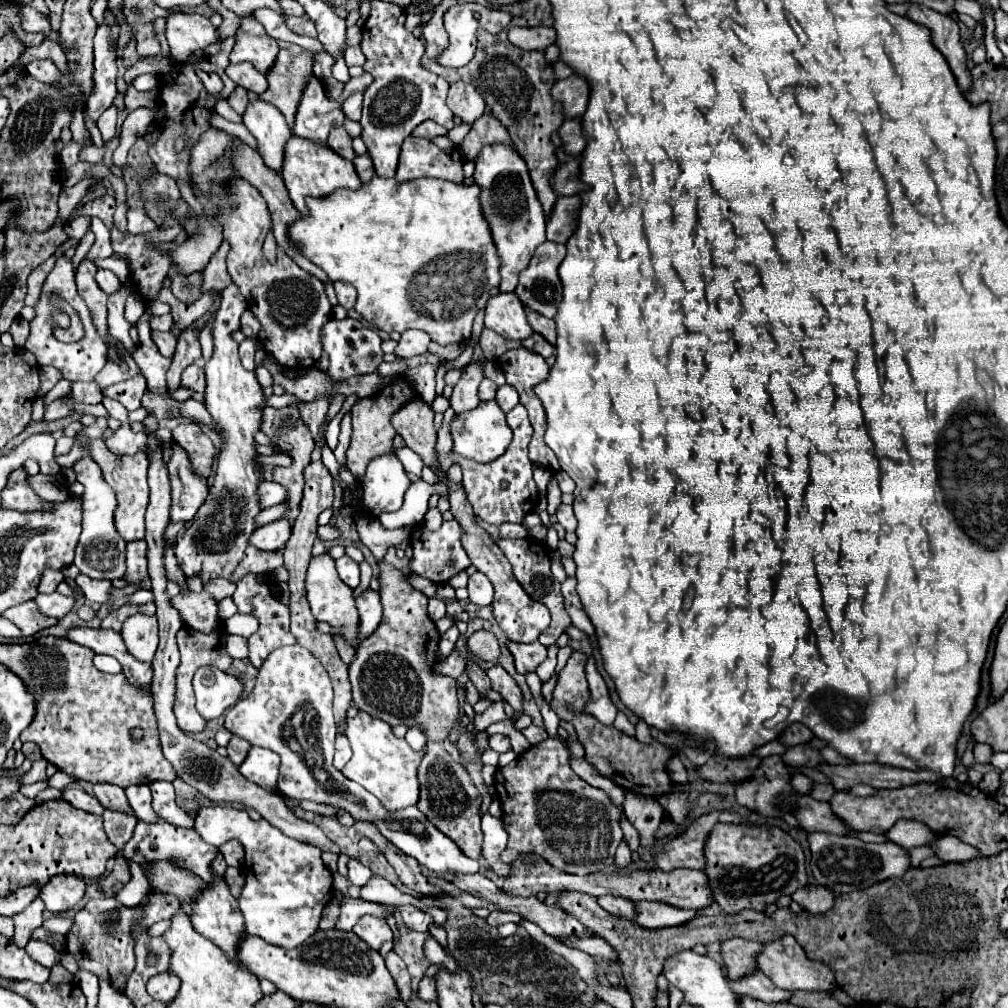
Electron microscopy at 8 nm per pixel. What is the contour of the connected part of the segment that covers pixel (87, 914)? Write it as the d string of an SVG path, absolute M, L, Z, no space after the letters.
M146 893L148 903L140 903L136 907L122 905L116 895L92 899L86 903L86 909L80 909L74 917L72 929L66 933L66 949L76 957L76 963L80 969L92 971L96 977L106 979L114 989L124 991L128 977L134 971L136 957L134 957L134 945L136 939L132 935L134 927L148 929L156 921L162 921L166 917L172 917L174 911L180 907L180 901L174 895L158 895L158 893Z

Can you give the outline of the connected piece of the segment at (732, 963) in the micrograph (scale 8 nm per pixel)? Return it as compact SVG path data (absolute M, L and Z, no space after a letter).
M732 937L720 941L720 955L722 963L726 965L730 979L740 979L742 975L756 969L754 955L762 951L762 945L756 941L748 941L742 937Z

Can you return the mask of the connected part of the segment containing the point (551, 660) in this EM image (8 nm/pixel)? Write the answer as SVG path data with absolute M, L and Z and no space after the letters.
M550 645L548 647L548 659L536 669L536 673L538 673L538 677L542 681L548 681L550 675L554 673L554 669L556 669L556 653L558 653L558 649L554 649L554 645Z

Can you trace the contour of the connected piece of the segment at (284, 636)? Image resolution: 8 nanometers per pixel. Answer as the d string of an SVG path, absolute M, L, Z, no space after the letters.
M246 573L240 581L236 581L236 593L232 595L232 599L234 599L236 607L238 607L238 613L254 615L258 619L258 623L260 623L258 631L248 637L248 659L252 661L254 667L260 667L264 663L264 659L274 649L296 643L294 635L290 633L290 609L288 609L288 605L284 605L274 595L274 591L272 591L272 587L268 583L260 583L256 573Z

